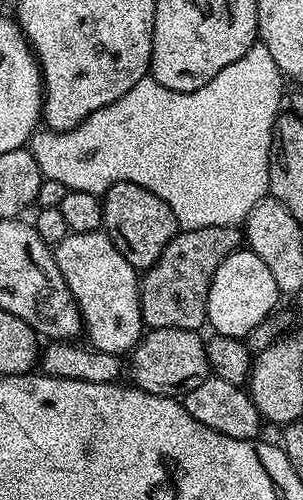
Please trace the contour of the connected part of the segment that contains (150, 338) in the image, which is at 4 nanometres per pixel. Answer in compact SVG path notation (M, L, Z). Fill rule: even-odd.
M176 327L150 329L129 354L128 377L130 373L131 379L134 380L131 382L137 388L157 397L177 398L192 391L192 387L200 387L200 383L204 383L204 379L211 376L202 335L193 329Z

